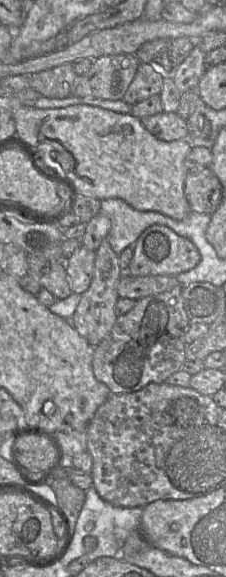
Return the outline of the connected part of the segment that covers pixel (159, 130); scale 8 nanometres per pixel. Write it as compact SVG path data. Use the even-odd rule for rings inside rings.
M164 112L139 119L142 125L162 141L188 139L187 121L176 112Z

